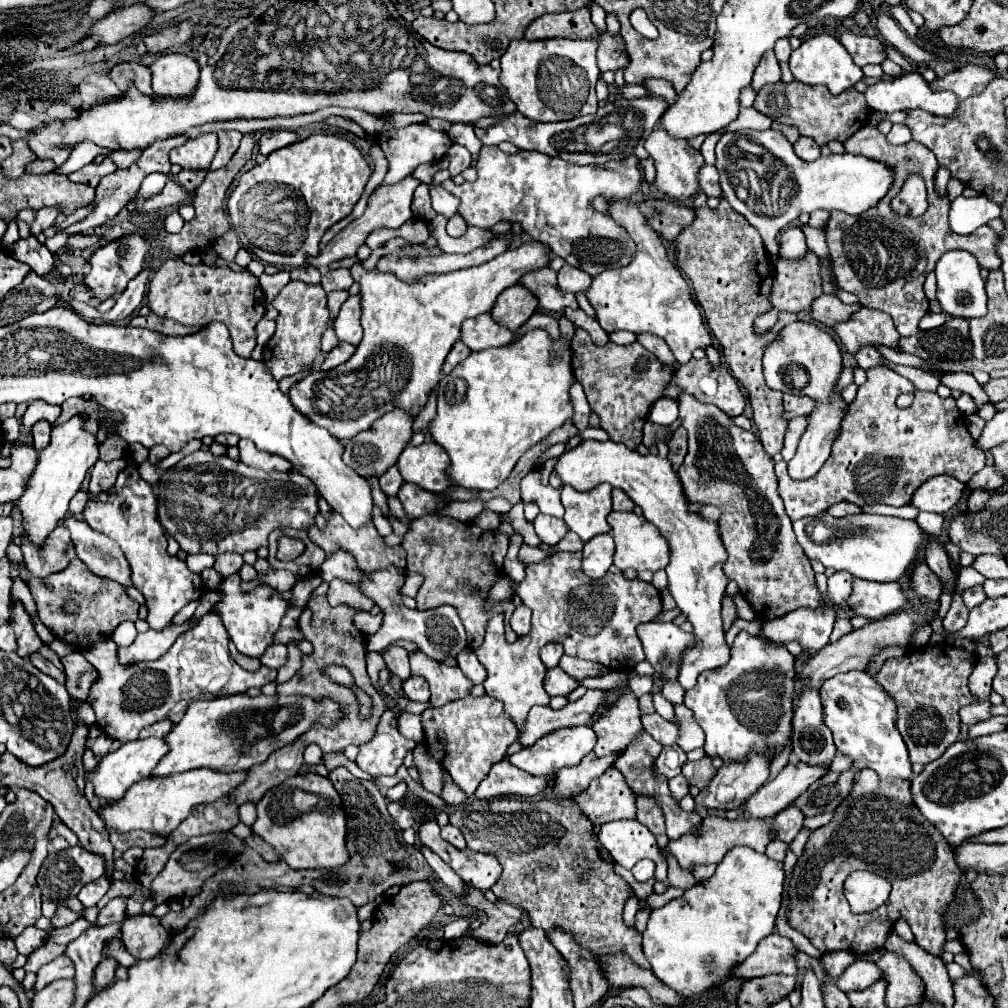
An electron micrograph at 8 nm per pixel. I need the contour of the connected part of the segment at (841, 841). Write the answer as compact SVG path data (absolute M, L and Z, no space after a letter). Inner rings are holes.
M861 770L855 776L851 794L835 810L835 820L831 820L827 826L817 828L811 834L801 860L797 860L791 878L791 908L787 918L789 924L795 930L803 932L821 952L845 950L851 954L865 956L869 952L883 950L885 940L889 938L895 922L905 920L915 934L915 942L923 950L935 956L943 956L943 946L947 942L945 918L963 872L957 868L949 844L945 844L935 826L929 824L913 806L909 784L911 780L881 780L873 770ZM855 870L867 870L877 876L883 876L893 886L889 900L875 912L853 914L849 910L849 902L843 892L843 882Z

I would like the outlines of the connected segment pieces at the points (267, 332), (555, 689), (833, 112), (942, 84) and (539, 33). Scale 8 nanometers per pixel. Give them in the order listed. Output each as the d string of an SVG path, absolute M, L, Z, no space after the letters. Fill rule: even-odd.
M261 320L255 330L257 330L257 344L265 346L275 332L275 322L273 320Z
M561 668L547 670L545 690L547 690L547 694L549 694L551 698L553 698L553 696L569 696L579 684L585 686L585 680L583 680L583 682L577 682L577 680L573 680L569 674L565 674Z
M793 80L791 84L777 82L777 84L763 86L757 92L753 108L769 116L771 120L797 126L801 136L813 138L819 146L825 146L829 140L845 142L861 126L865 126L871 116L871 108L865 104L865 96L855 88L849 88L839 96L833 96L825 86L807 86L797 80Z
M965 64L963 68L957 68L955 72L947 74L945 78L937 78L935 82L931 82L933 90L951 90L957 96L961 96L961 100L979 94L987 88L989 82L993 82L997 78L995 70L981 66L981 64Z
M587 8L577 12L561 12L561 14L545 14L529 24L525 30L527 40L543 40L551 36L563 36L573 40L589 40L593 38L597 28L591 22L591 14Z

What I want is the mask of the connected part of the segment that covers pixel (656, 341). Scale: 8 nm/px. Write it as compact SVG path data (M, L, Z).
M637 334L637 342L645 350L649 350L653 356L657 356L657 360L661 360L665 366L675 366L677 364L677 360L673 360L673 352L665 344L665 340L661 340L653 334Z

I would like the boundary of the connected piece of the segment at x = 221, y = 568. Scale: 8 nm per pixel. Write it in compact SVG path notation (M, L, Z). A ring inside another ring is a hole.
M223 554L223 556L215 558L215 566L213 568L225 578L229 574L237 574L243 564L245 564L243 556L239 556L239 554Z

